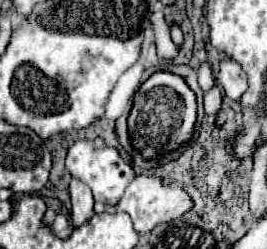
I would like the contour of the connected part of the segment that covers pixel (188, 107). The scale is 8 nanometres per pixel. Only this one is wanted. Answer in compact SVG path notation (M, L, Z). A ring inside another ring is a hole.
M156 71L140 87L133 99L133 106L128 117L130 145L142 153L146 161L154 161L160 155L170 155L192 139L194 125L198 119L196 95L185 80L167 71ZM155 87L166 87L166 93L154 99L144 99Z

